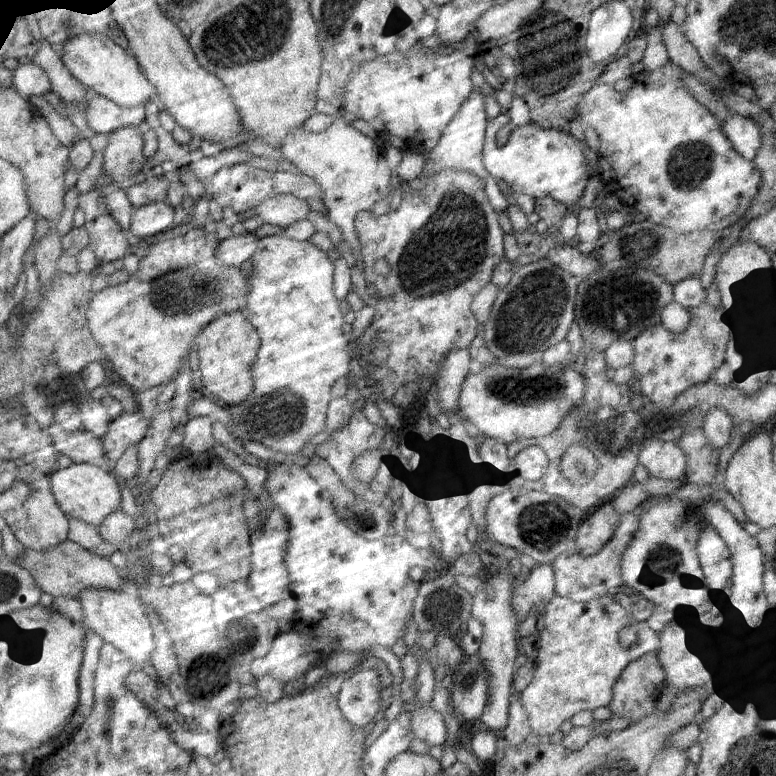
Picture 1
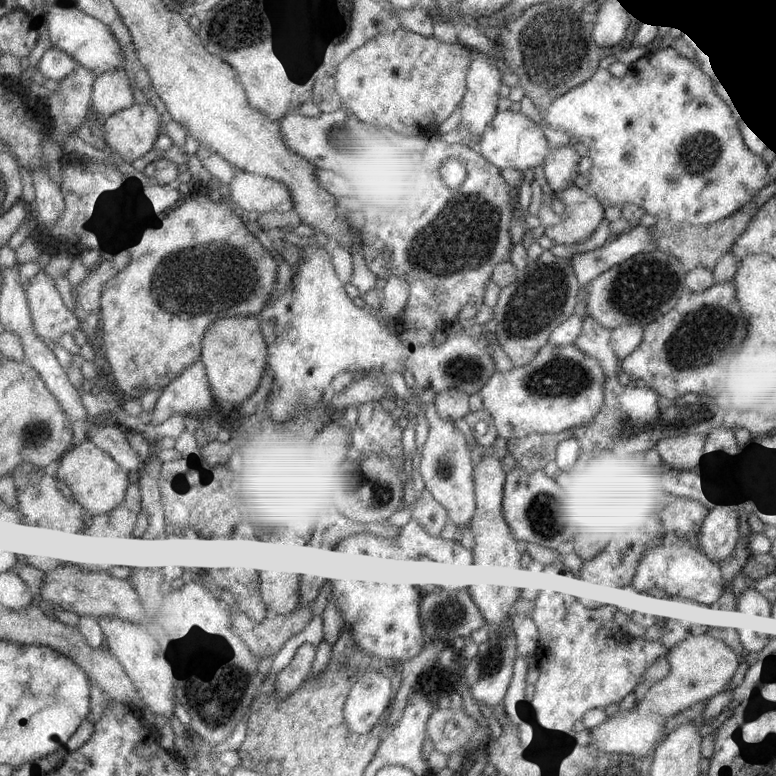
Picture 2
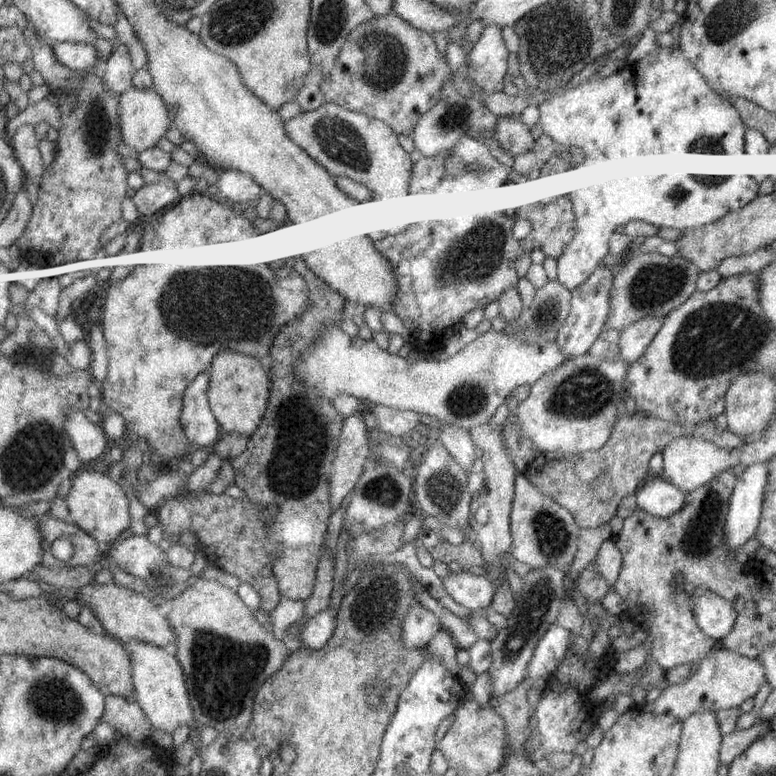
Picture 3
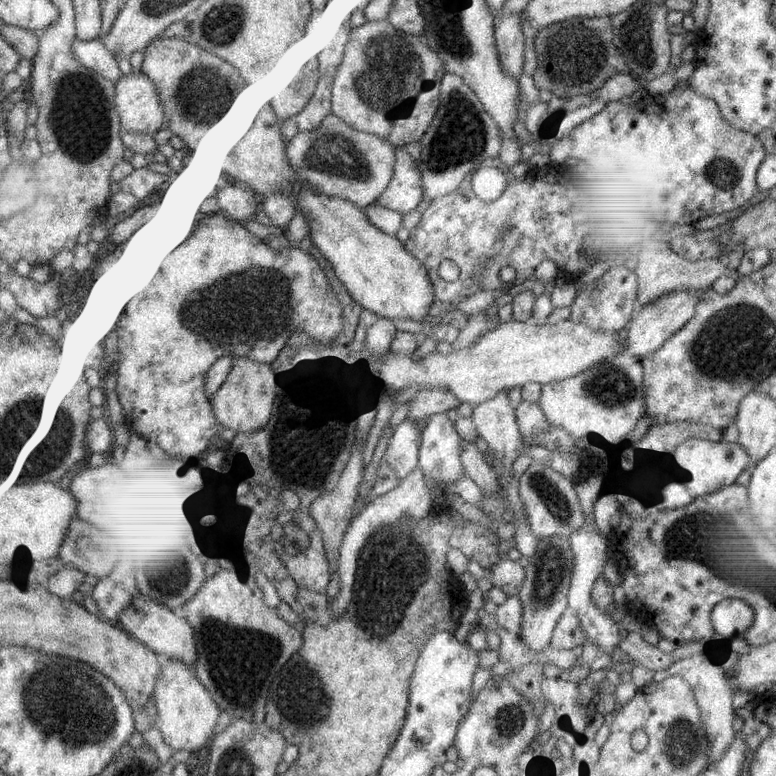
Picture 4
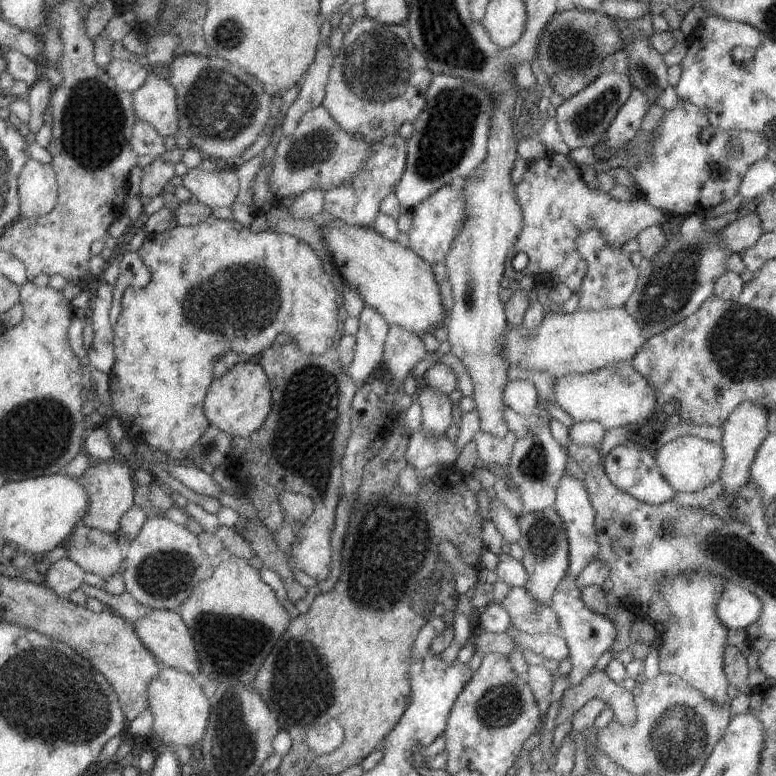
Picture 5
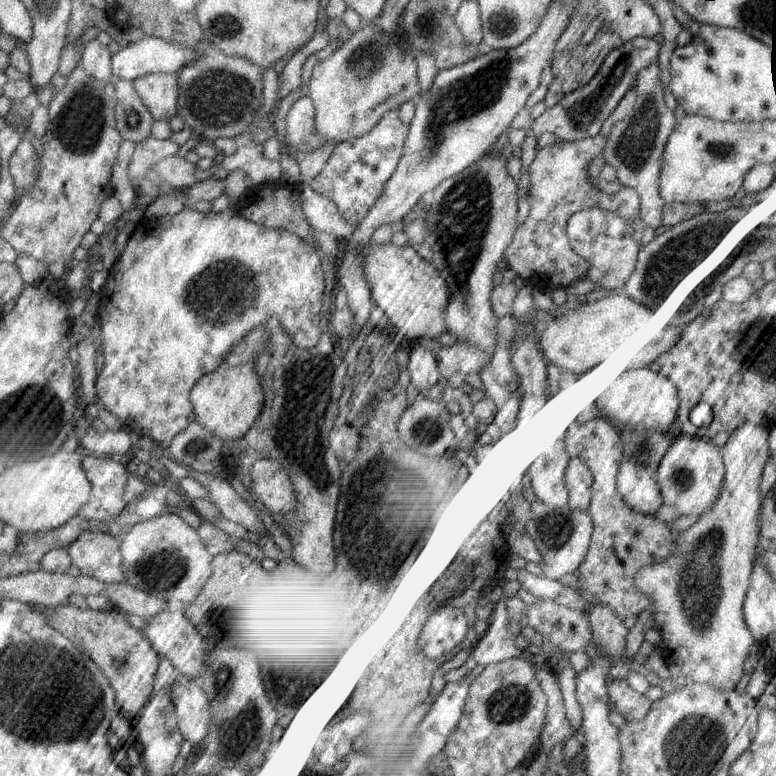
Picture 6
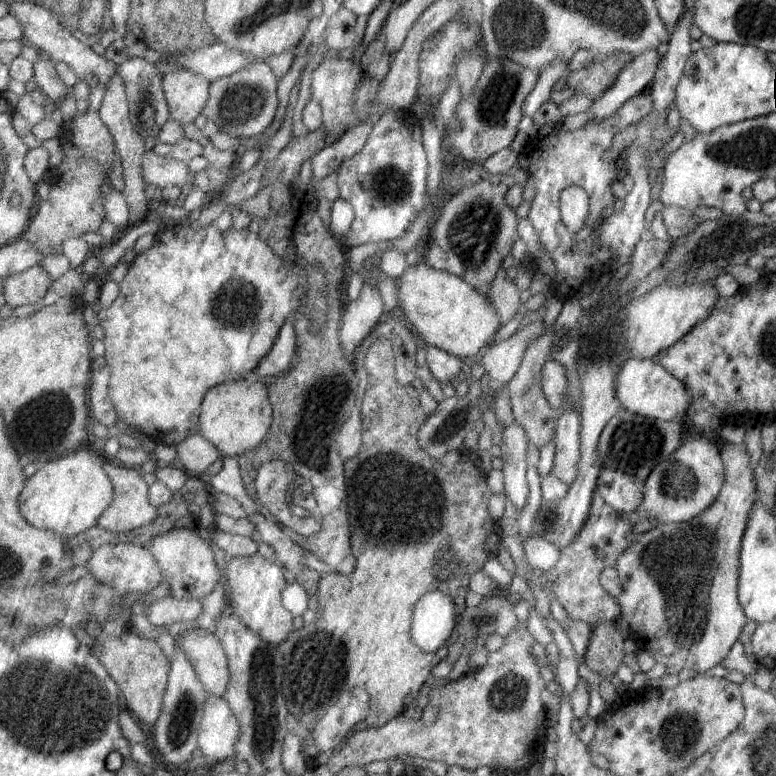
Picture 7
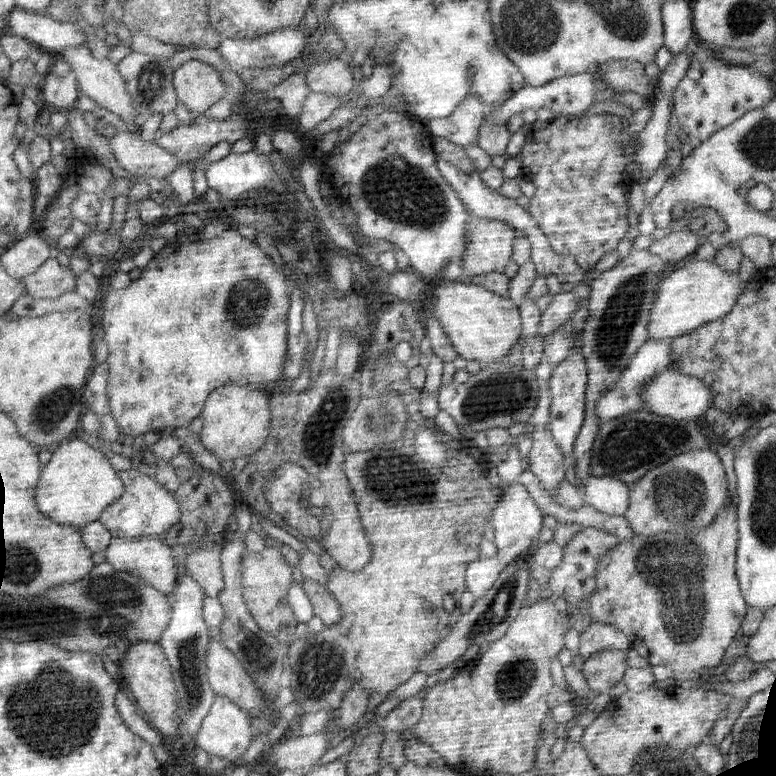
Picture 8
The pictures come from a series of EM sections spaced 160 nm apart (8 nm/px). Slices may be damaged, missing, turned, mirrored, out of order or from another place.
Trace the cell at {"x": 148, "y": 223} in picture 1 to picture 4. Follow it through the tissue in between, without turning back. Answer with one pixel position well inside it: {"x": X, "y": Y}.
{"x": 141, "y": 182}

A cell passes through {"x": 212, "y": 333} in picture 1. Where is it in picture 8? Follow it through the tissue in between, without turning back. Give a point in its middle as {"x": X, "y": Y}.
{"x": 236, "y": 418}

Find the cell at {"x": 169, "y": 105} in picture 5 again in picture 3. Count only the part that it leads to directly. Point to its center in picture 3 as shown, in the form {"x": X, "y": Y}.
{"x": 143, "y": 117}

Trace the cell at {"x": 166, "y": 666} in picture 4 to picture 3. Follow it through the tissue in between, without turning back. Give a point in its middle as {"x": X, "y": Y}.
{"x": 159, "y": 681}

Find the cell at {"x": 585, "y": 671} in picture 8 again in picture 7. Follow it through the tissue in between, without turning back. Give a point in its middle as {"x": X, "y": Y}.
{"x": 604, "y": 655}

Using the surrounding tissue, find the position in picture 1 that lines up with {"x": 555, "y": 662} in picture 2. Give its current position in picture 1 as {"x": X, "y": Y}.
{"x": 556, "y": 657}

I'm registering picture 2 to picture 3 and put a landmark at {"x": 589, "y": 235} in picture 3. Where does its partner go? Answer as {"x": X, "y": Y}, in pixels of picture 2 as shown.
{"x": 589, "y": 222}

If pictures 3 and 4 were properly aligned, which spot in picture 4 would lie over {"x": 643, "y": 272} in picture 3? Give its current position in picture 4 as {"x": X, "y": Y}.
{"x": 652, "y": 274}

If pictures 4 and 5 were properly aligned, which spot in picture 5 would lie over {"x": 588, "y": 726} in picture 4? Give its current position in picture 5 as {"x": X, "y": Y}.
{"x": 577, "y": 719}

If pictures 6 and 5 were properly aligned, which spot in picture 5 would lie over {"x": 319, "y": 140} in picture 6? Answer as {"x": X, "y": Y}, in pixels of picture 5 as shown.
{"x": 328, "y": 147}

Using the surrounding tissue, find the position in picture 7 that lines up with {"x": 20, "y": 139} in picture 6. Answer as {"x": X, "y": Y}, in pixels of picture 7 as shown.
{"x": 32, "y": 149}

